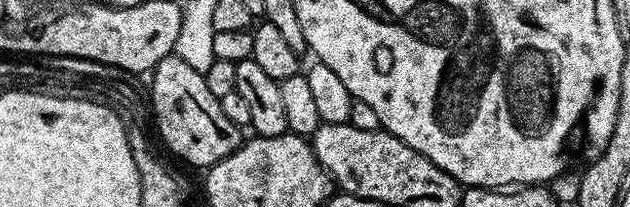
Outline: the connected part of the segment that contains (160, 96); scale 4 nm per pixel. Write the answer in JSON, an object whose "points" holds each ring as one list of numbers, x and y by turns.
{"points":[[175,55,162,58,155,69,151,70,152,77,152,113,156,116,156,125,160,128,160,137,181,157,192,165,211,167,217,165,226,155,230,155,242,143,241,126,230,123,220,106,219,97,210,95,210,87,206,87,203,73,194,71,190,63,182,63]]}

